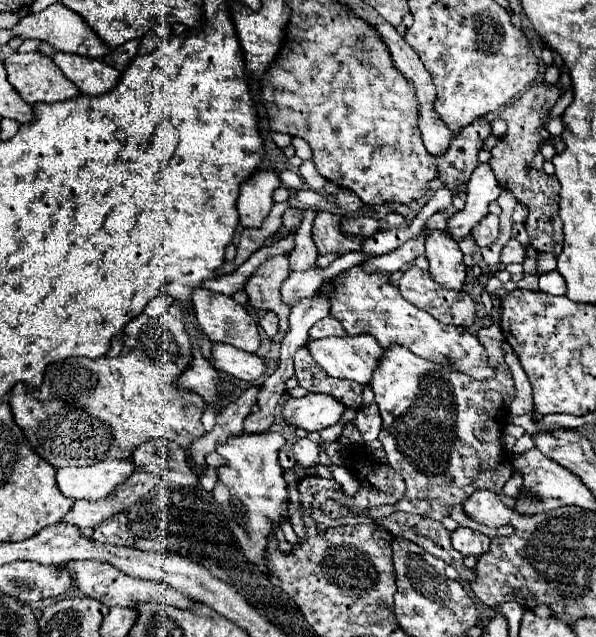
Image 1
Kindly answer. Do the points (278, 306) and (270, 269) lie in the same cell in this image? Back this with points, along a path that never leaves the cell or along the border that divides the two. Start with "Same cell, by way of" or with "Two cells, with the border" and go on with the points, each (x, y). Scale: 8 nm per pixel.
Same cell, by way of (265, 289)

